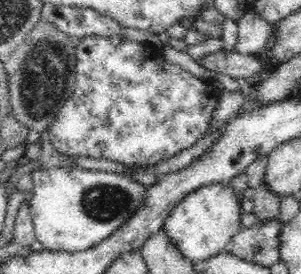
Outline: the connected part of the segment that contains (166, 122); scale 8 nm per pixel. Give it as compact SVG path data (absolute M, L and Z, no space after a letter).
M86 36L78 41L75 47L76 56L76 83L72 90L72 95L61 106L59 113L56 113L54 122L49 126L49 141L52 142L53 148L61 154L67 155L71 160L76 157L94 157L94 159L110 159L120 162L127 166L137 165L154 165L164 159L168 159L182 151L192 147L198 139L209 133L210 123L212 123L212 113L215 111L215 102L212 101L211 94L208 92L208 83L190 72L186 72L177 64L170 64L159 55L158 51L146 42L134 42L118 36Z

